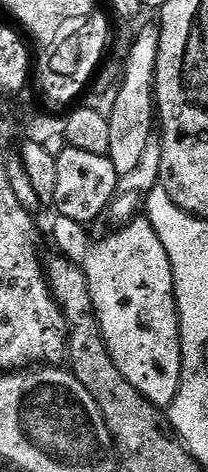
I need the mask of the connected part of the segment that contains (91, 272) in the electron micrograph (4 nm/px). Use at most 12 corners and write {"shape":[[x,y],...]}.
{"shape":[[136,217],[82,260],[112,364],[154,406],[180,388],[180,316],[162,241]]}

